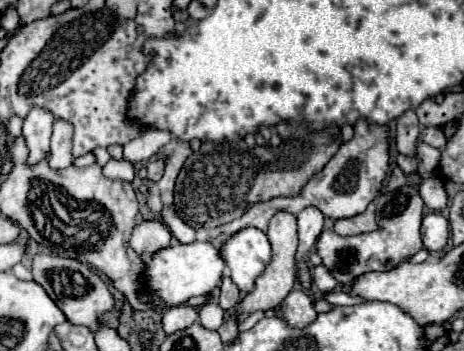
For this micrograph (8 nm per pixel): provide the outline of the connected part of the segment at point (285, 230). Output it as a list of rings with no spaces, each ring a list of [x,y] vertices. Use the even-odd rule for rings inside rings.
[[[280,210],[278,214],[274,214],[274,218],[270,220],[270,226],[268,226],[268,240],[272,244],[272,262],[268,264],[266,272],[256,280],[256,288],[246,294],[246,298],[238,304],[238,312],[240,312],[240,320],[244,320],[246,316],[250,316],[252,312],[256,310],[270,310],[274,306],[278,306],[286,294],[290,294],[290,290],[294,288],[294,282],[296,282],[296,248],[298,248],[298,226],[296,226],[296,216],[290,214],[290,212],[284,212]]]

